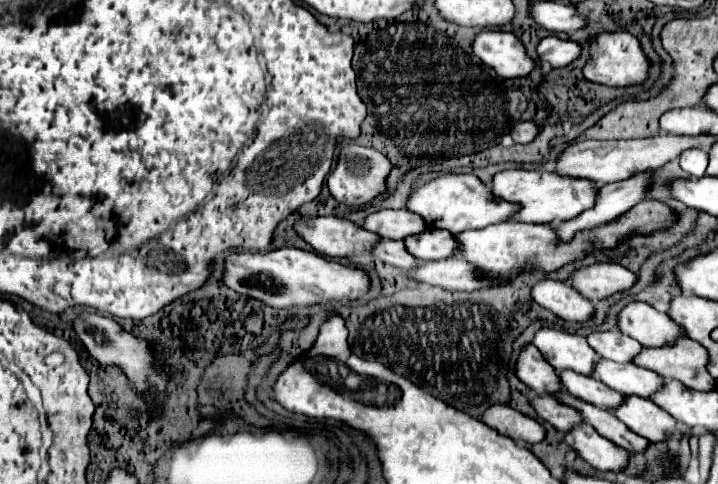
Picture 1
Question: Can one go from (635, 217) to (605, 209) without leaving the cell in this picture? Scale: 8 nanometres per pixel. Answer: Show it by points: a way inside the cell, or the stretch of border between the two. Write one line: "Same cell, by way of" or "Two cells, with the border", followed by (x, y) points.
Two cells, with the border (587, 230), (593, 230), (596, 226), (612, 222), (612, 220), (625, 214), (630, 208), (646, 199)

